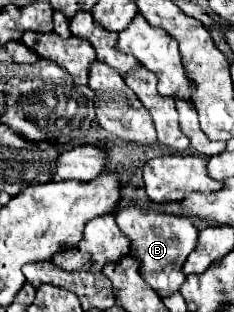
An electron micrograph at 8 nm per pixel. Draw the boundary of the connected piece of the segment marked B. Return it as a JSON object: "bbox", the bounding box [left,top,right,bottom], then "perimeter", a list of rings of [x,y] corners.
{"bbox":[115,208,197,294],"perimeter":[[[121,208],[115,214],[115,220],[121,232],[131,240],[131,256],[139,262],[141,278],[157,292],[157,294],[175,294],[185,282],[185,274],[181,266],[189,252],[197,246],[197,226],[187,216],[163,214],[155,210],[141,208]]]}

